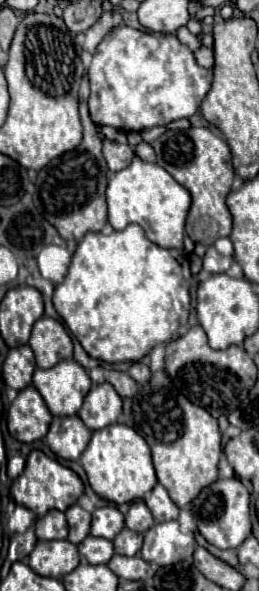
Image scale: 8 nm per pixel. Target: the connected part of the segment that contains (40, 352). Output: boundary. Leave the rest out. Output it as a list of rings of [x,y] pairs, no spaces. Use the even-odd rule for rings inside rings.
[[[48,315],[40,317],[34,323],[28,345],[32,347],[36,355],[36,365],[40,369],[50,369],[50,365],[72,357],[72,339],[66,327]]]

